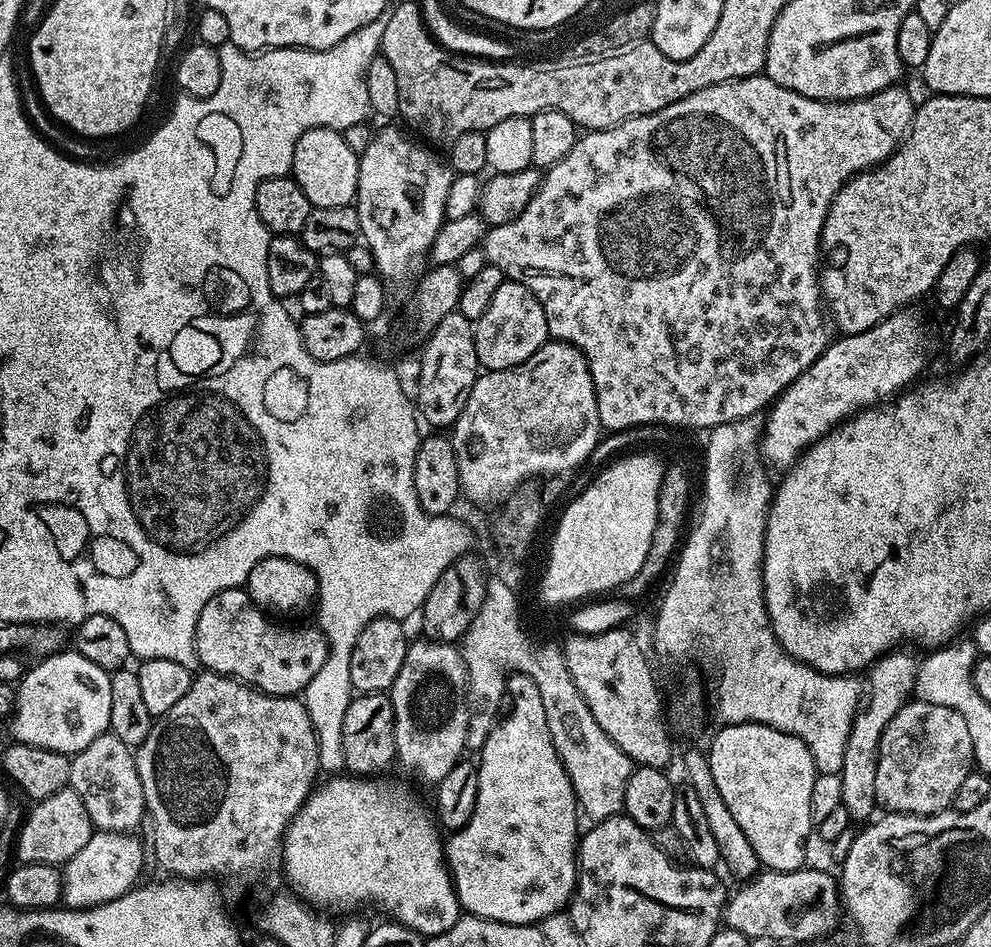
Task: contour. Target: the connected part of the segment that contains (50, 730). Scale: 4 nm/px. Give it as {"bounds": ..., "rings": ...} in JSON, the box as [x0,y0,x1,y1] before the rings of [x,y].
{"bounds":[11,650,110,758],"rings":[[[61,650],[33,664],[36,665],[25,671],[15,689],[11,739],[17,744],[54,750],[71,758],[86,750],[94,738],[109,731],[110,673],[75,650]]]}

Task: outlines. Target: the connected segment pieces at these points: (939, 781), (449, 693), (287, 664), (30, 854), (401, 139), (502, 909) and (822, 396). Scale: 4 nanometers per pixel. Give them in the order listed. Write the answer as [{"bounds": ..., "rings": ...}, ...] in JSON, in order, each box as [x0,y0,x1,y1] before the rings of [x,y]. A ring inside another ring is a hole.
[{"bounds":[875,699,974,816],"rings":[[[913,699],[890,720],[879,742],[875,798],[887,813],[932,816],[952,808],[958,786],[974,770],[969,727],[958,710]]]},{"bounds":[390,643,468,786],"rings":[[[409,643],[402,670],[398,670],[398,678],[394,678],[390,695],[394,706],[396,760],[414,779],[435,786],[442,778],[446,778],[446,774],[450,774],[455,764],[460,763],[468,746],[468,668],[456,644],[423,643]]]},{"bounds":[196,587,328,696],"rings":[[[243,587],[222,590],[202,606],[196,627],[196,658],[207,671],[243,680],[271,696],[303,693],[314,674],[325,671],[328,639],[316,628],[283,628],[248,597]]]},{"bounds":[14,788,94,866],"rings":[[[73,788],[58,790],[58,794],[37,800],[31,807],[32,813],[19,825],[14,845],[14,856],[19,863],[63,866],[90,842],[94,831],[90,814],[86,814],[86,806]]]},{"bounds":[354,128,454,285],"rings":[[[384,128],[381,132],[379,129],[373,135],[370,146],[366,146],[366,150],[359,153],[360,165],[354,206],[358,210],[363,243],[372,252],[375,271],[385,281],[393,280],[396,284],[411,285],[419,281],[424,268],[422,256],[425,257],[427,252],[431,251],[434,238],[440,227],[444,225],[446,194],[452,185],[454,173],[441,157],[439,160],[432,153],[435,151],[431,147],[425,146],[407,131],[404,132],[399,132],[396,128]]]},{"bounds":[446,672,581,925],"rings":[[[513,672],[506,681],[506,692],[514,700],[514,710],[503,719],[492,725],[488,731],[486,742],[478,753],[478,798],[474,802],[474,814],[470,814],[470,822],[466,826],[455,829],[452,837],[446,840],[446,859],[448,871],[452,873],[452,885],[456,887],[456,897],[460,900],[460,907],[469,916],[481,916],[487,920],[497,920],[503,924],[539,925],[550,914],[569,907],[572,894],[576,890],[576,854],[578,851],[578,837],[581,835],[581,813],[578,811],[574,786],[570,782],[568,772],[562,766],[562,758],[552,741],[550,726],[546,722],[546,706],[542,706],[542,694],[538,694],[538,686],[534,686],[534,678],[521,672]]]},{"bounds":[758,310,928,470],"rings":[[[912,310],[895,312],[870,330],[862,330],[853,336],[841,335],[839,339],[833,339],[828,349],[781,396],[776,397],[767,409],[758,452],[769,465],[772,463],[779,470],[791,468],[801,454],[823,438],[831,428],[836,428],[843,420],[851,420],[863,408],[871,408],[895,397],[901,390],[907,389],[917,379],[915,376],[928,364],[924,324]]]}]

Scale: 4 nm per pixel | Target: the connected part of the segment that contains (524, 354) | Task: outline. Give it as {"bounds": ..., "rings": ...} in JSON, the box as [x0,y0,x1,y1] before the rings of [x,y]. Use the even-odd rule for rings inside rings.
{"bounds":[475,279,549,370],"rings":[[[505,279],[502,286],[491,300],[486,314],[475,321],[476,353],[480,359],[480,367],[484,370],[502,370],[513,368],[522,363],[530,354],[534,354],[549,339],[546,314],[534,298],[534,294],[526,286]]]}

